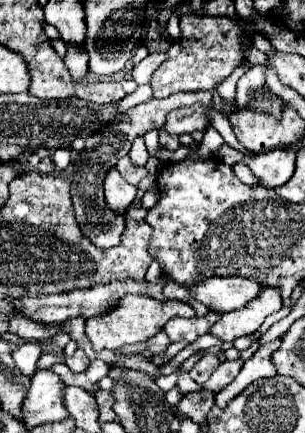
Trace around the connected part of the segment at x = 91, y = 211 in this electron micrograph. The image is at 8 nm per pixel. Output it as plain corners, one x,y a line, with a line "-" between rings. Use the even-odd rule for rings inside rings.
210,91
176,93
168,99
150,99
146,103
140,103
140,105
128,109
126,115
122,115
120,119
108,123
106,127
102,127
94,135
86,137
84,149
80,153
76,153
76,159
72,161
74,171
72,171
72,189
70,189
74,211
76,211
76,221
80,223
80,229
84,233
84,237
88,237
100,249
120,245
120,237
126,229
126,221
122,217
116,217
114,211
104,203
104,177
106,177
106,173
116,165
116,161
120,157
128,155
128,151
132,147
132,141
136,137
142,137
150,129
164,127
166,117
168,117
170,111
180,109
180,107
188,107
192,103
204,103
206,107
210,107
210,101
212,101

